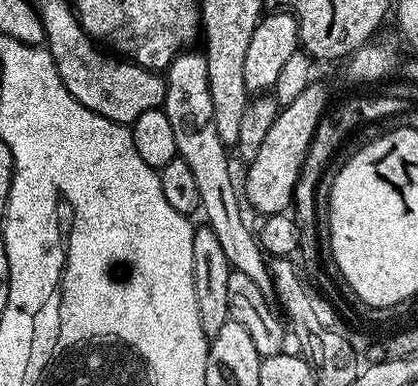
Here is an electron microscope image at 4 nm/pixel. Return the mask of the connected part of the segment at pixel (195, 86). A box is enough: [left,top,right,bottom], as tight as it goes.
[164,48,273,291]

